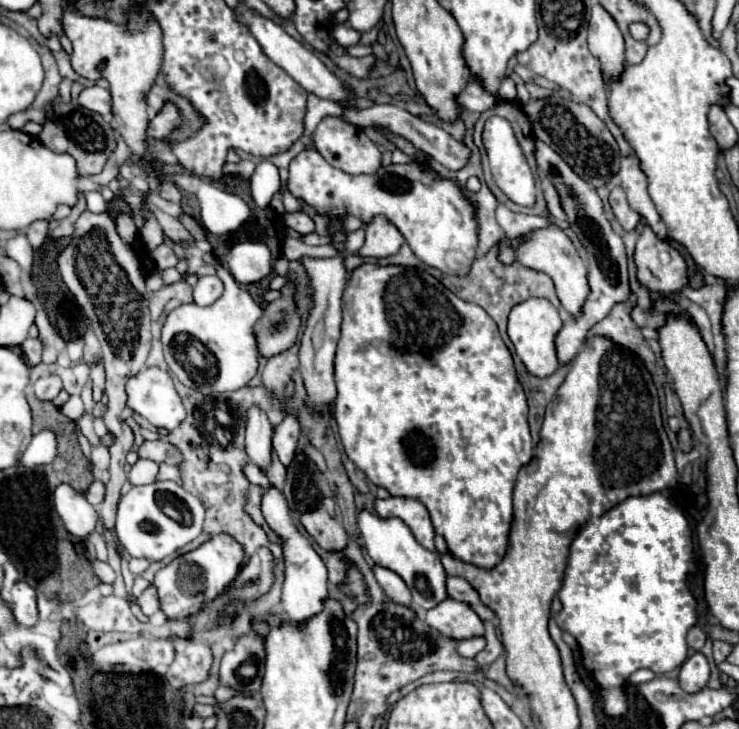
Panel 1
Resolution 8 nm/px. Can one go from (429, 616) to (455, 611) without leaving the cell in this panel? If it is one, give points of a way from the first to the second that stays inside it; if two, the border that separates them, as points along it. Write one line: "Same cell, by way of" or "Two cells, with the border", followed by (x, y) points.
Same cell, by way of (435, 618)

